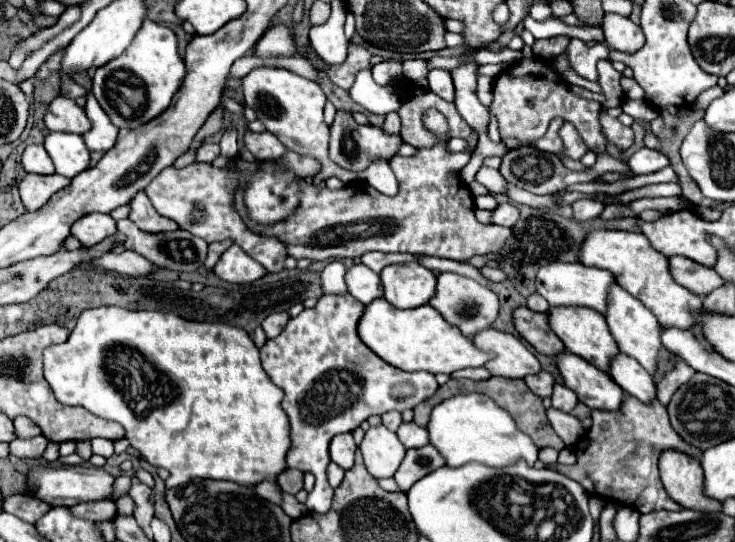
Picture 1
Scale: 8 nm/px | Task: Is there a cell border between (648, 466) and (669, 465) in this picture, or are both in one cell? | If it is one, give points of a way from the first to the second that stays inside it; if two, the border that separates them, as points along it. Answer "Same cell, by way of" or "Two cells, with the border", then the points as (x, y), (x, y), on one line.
Two cells, with the border (683, 509), (680, 504), (668, 496), (666, 489), (661, 483), (658, 468), (659, 457), (665, 449), (670, 448), (699, 457)

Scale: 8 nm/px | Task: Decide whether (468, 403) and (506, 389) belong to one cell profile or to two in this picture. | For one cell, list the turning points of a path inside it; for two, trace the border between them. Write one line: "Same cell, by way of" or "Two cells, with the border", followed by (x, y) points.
Two cells, with the border (441, 404), (441, 401), (450, 399), (458, 394), (485, 393), (492, 396), (494, 402), (497, 402), (503, 409), (506, 409), (506, 415)

